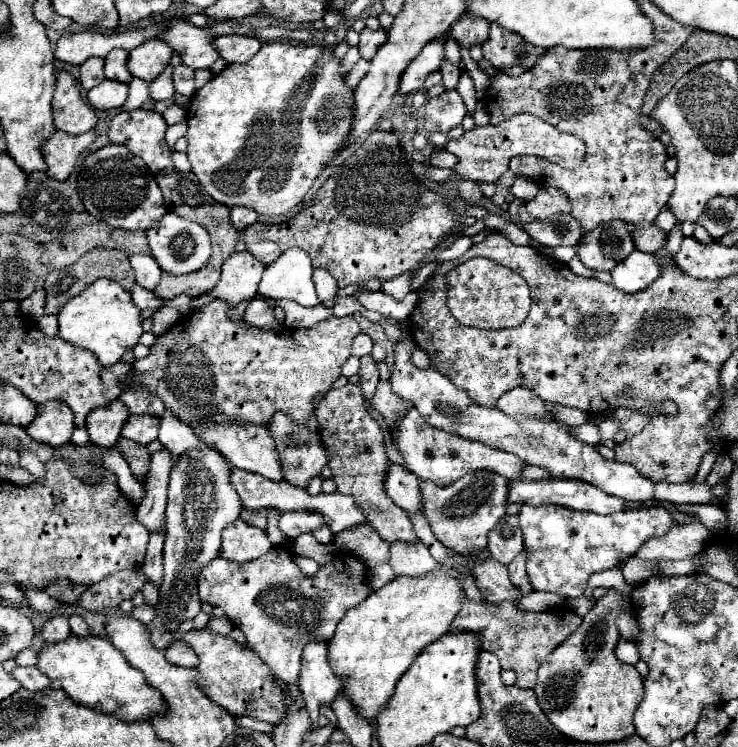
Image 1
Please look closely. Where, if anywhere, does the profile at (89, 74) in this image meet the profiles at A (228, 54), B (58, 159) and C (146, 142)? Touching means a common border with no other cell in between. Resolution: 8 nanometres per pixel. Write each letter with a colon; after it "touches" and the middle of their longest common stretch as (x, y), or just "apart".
A: apart
B: apart
C: apart

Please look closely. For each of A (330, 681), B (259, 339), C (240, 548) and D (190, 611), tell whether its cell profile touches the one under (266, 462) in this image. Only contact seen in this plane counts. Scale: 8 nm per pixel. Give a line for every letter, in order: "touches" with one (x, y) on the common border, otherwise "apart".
A: apart
B: touches (228, 423)
C: apart
D: touches (223, 455)

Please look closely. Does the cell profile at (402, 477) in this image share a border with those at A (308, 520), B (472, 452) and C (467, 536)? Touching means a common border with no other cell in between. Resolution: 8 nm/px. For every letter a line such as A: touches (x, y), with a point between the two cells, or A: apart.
A: apart
B: touches (411, 472)
C: touches (421, 496)

